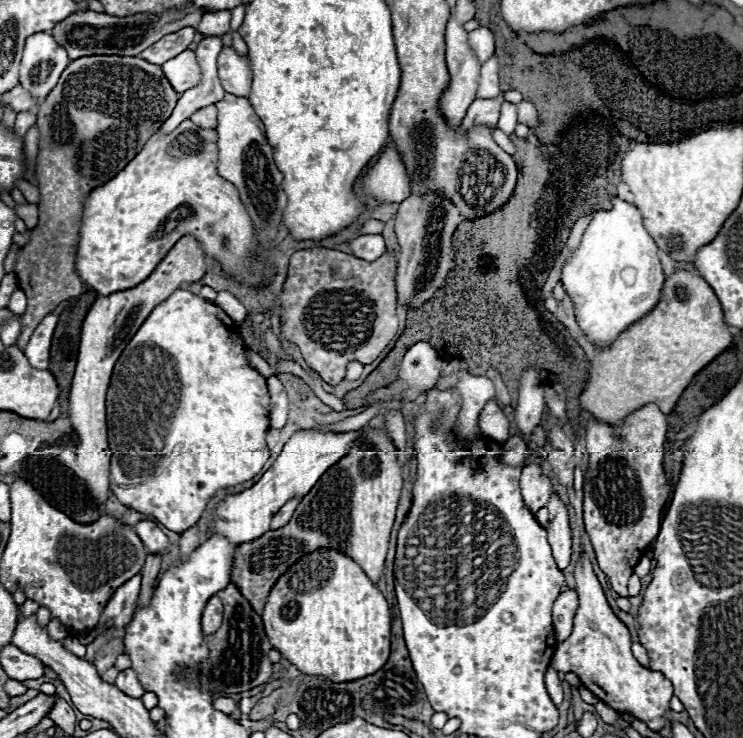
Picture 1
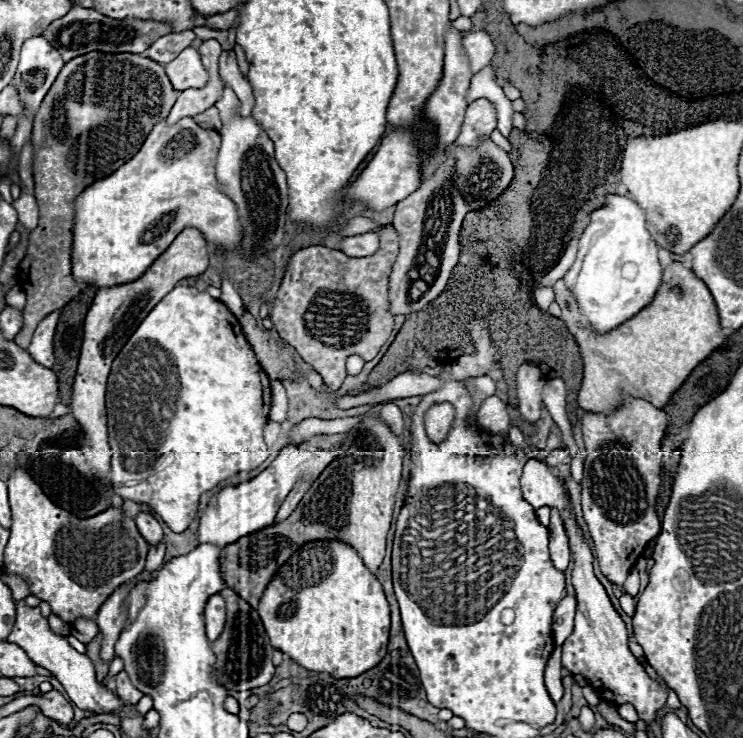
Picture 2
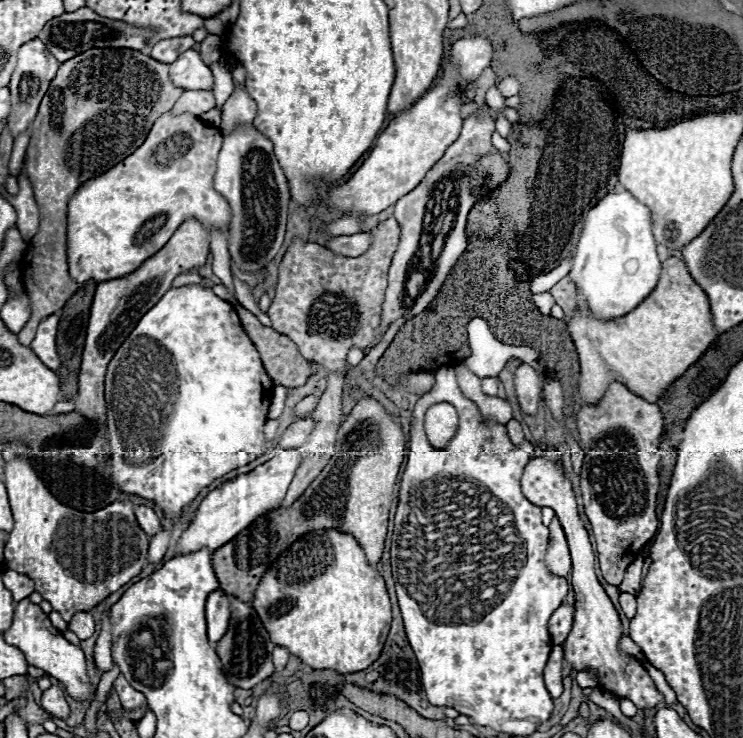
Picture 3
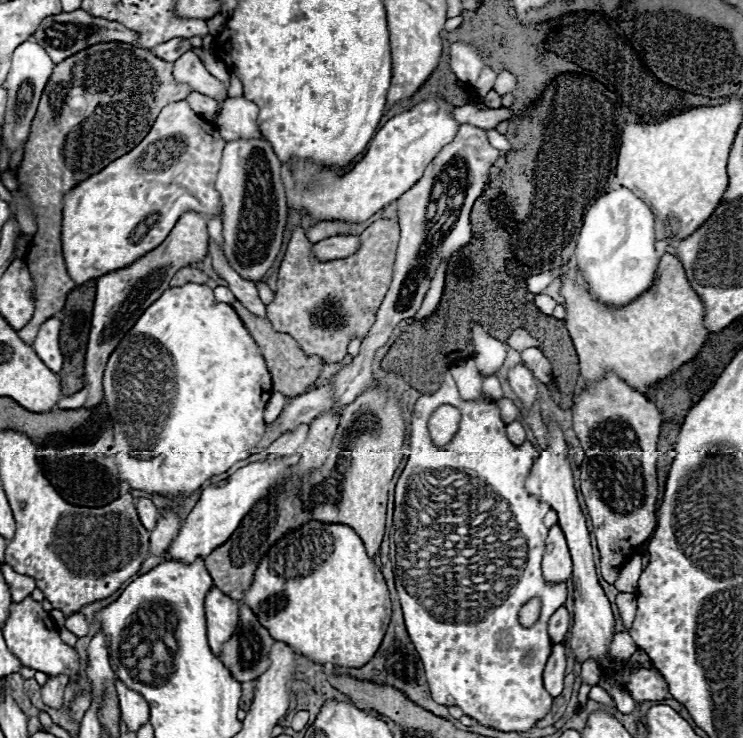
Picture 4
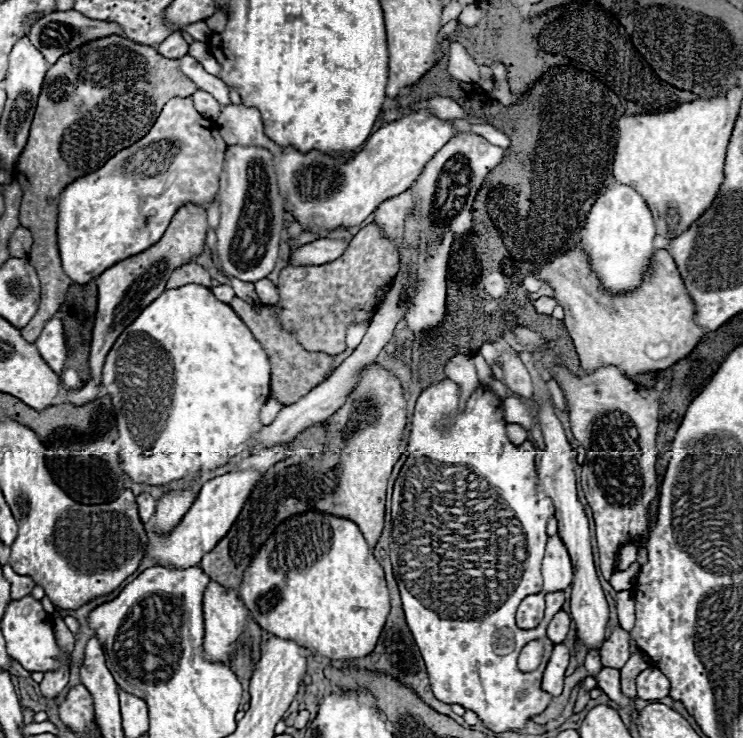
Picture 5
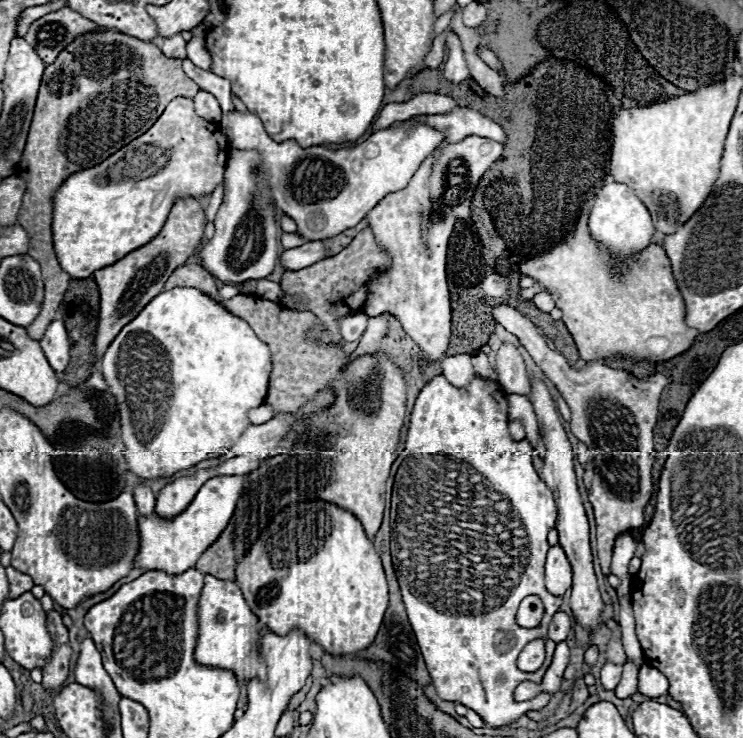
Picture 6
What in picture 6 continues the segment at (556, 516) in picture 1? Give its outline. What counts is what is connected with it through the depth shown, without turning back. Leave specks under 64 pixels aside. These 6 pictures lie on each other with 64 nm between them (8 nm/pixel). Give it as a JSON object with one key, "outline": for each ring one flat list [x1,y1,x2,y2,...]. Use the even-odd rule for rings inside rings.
{"outline":[[552,546,546,558,546,588,554,596,564,596,572,588,572,568,560,546]]}

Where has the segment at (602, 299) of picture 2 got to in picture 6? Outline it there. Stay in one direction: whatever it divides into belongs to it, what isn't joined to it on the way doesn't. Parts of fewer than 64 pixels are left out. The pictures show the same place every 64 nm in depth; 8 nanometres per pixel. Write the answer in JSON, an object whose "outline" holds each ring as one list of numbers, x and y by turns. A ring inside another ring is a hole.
{"outline":[[620,182,604,184,598,194,594,196,594,206,590,210,588,220,590,232,598,242,604,242,612,252,620,256,630,256,636,250,644,250,644,246,650,244,654,234,654,224,648,214,648,208,638,200,638,196]]}

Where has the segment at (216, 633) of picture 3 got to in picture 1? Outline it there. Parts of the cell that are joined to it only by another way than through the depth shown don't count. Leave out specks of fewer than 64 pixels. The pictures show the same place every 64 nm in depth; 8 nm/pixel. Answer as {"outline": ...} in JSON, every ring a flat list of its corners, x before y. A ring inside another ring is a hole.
{"outline":[[212,596,204,608,204,614,202,614,202,630,204,634,214,634,220,624,222,624,222,602,220,598]]}

